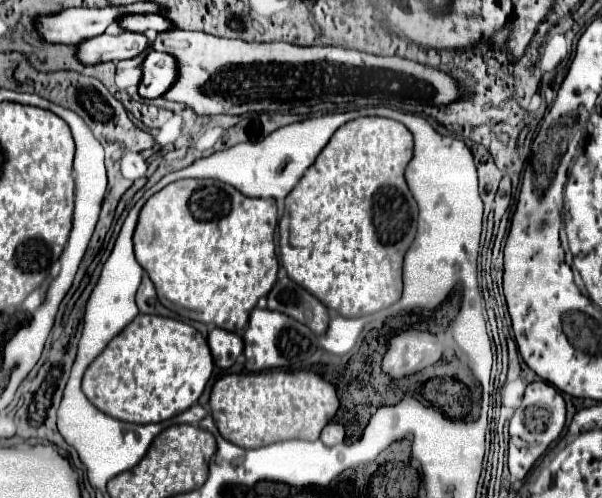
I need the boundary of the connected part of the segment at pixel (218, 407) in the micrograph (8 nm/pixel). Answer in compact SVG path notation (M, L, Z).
M312 371L230 373L220 377L210 393L212 419L220 435L244 449L258 449L284 439L316 441L322 427L336 415L340 403L334 385Z

